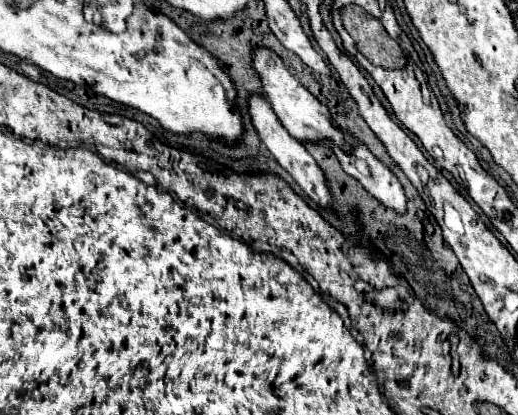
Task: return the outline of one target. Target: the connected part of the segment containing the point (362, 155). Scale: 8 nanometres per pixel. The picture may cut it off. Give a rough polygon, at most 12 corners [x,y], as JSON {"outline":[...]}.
{"outline":[[353,135],[355,153],[333,149],[343,171],[381,205],[407,211],[397,177]]}

